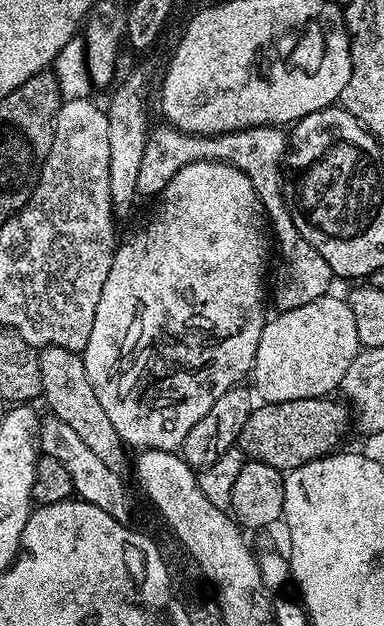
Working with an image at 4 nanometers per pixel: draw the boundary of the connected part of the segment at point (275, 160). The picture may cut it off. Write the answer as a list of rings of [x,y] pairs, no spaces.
[[[160,124],[147,136],[145,152],[141,156],[141,168],[137,172],[136,191],[140,195],[162,195],[163,189],[173,180],[173,176],[185,164],[194,162],[227,162],[235,166],[253,184],[259,202],[263,205],[270,229],[273,231],[273,242],[279,245],[279,263],[275,266],[275,279],[269,282],[269,298],[275,301],[275,310],[282,312],[301,308],[313,300],[324,297],[333,283],[329,264],[321,260],[321,252],[297,232],[291,212],[287,208],[285,193],[285,159],[289,149],[289,138],[278,126],[251,126],[248,130],[234,130],[228,134],[186,134],[175,126]]]

